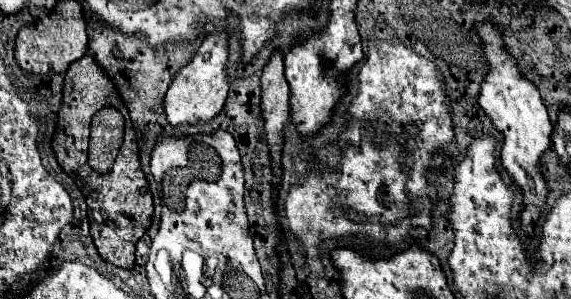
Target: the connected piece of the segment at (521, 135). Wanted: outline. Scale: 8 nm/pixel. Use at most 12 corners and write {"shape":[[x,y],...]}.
{"shape":[[493,23],[479,27],[491,65],[479,107],[503,135],[501,163],[523,193],[533,235],[549,187],[541,155],[553,123]]}

